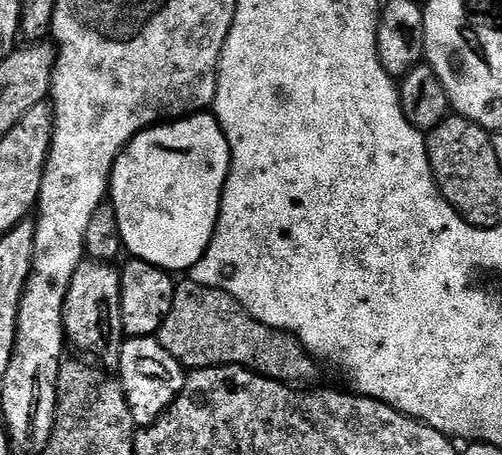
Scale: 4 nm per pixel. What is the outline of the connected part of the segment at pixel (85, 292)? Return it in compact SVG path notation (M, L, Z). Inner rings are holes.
M85 259L81 261L70 291L64 300L64 336L69 342L97 353L105 366L120 364L120 347L126 340L120 310L120 269L115 264Z

